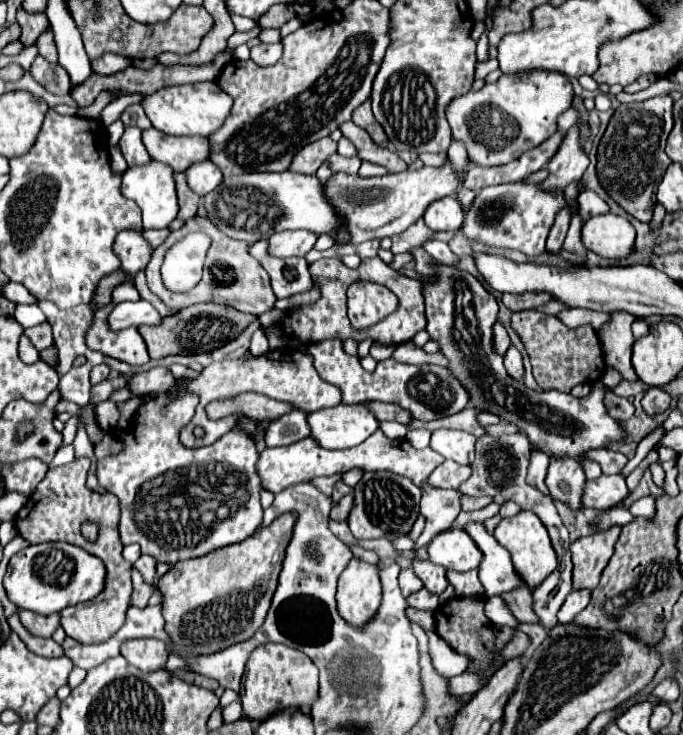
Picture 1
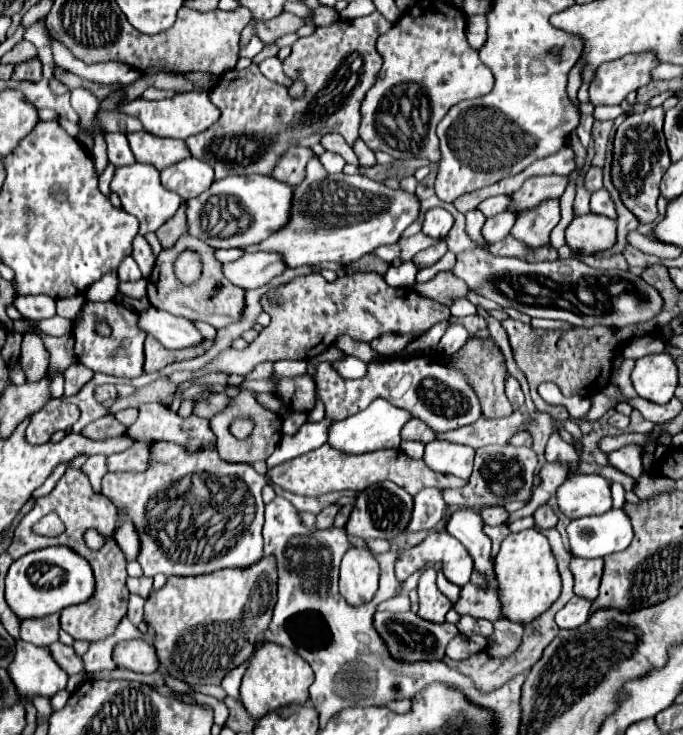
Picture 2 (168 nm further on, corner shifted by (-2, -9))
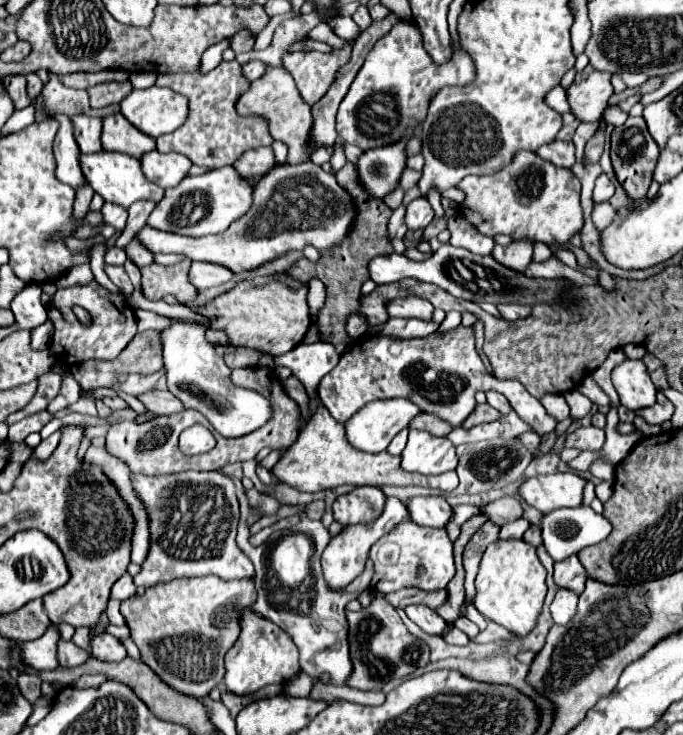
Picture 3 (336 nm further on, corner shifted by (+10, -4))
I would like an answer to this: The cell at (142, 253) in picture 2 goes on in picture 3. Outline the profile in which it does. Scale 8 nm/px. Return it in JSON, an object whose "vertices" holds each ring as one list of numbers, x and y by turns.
{"vertices":[[120,247,108,249,108,253,106,253,106,263,110,263,110,265,124,265,124,261,126,261,124,249,120,249]]}

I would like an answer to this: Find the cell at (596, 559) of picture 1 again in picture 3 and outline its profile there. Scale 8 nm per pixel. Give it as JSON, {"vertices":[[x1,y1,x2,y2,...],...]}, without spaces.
{"vertices":[[572,555,560,563,554,563,554,581,558,587,570,589,580,595,586,583,586,569,580,565,580,559]]}

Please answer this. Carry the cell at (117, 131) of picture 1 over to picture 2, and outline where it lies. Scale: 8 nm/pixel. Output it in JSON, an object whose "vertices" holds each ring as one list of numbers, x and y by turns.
{"vertices":[[108,164,108,168,104,170,104,174,98,178,98,190,100,190,104,196,110,196,110,186,108,186,108,182,112,180,112,170,114,170,114,166]]}

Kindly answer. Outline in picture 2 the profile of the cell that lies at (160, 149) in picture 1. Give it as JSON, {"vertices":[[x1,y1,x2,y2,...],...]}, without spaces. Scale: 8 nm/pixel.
{"vertices":[[130,132,128,134,130,150,136,158,136,162,146,162,156,166,156,170,164,170,170,164,176,164,184,160,188,154,188,148,182,140,174,138,160,138,152,136,150,132]]}

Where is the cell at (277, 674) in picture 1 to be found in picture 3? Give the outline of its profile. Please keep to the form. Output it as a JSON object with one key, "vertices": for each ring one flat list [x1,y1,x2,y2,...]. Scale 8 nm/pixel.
{"vertices":[[250,609,240,619,240,637,234,647,226,653,226,675,224,683,234,695,250,695,266,685,282,685,298,675,298,649,294,641,272,621,258,617]]}

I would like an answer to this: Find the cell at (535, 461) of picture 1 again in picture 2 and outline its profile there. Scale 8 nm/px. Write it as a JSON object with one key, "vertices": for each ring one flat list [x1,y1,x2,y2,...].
{"vertices":[[542,504,542,506,534,512,534,520,536,520,536,528,538,528,538,530,554,528,556,522,558,522,556,514,554,514,554,512,550,510,550,506,546,506,546,504]]}

